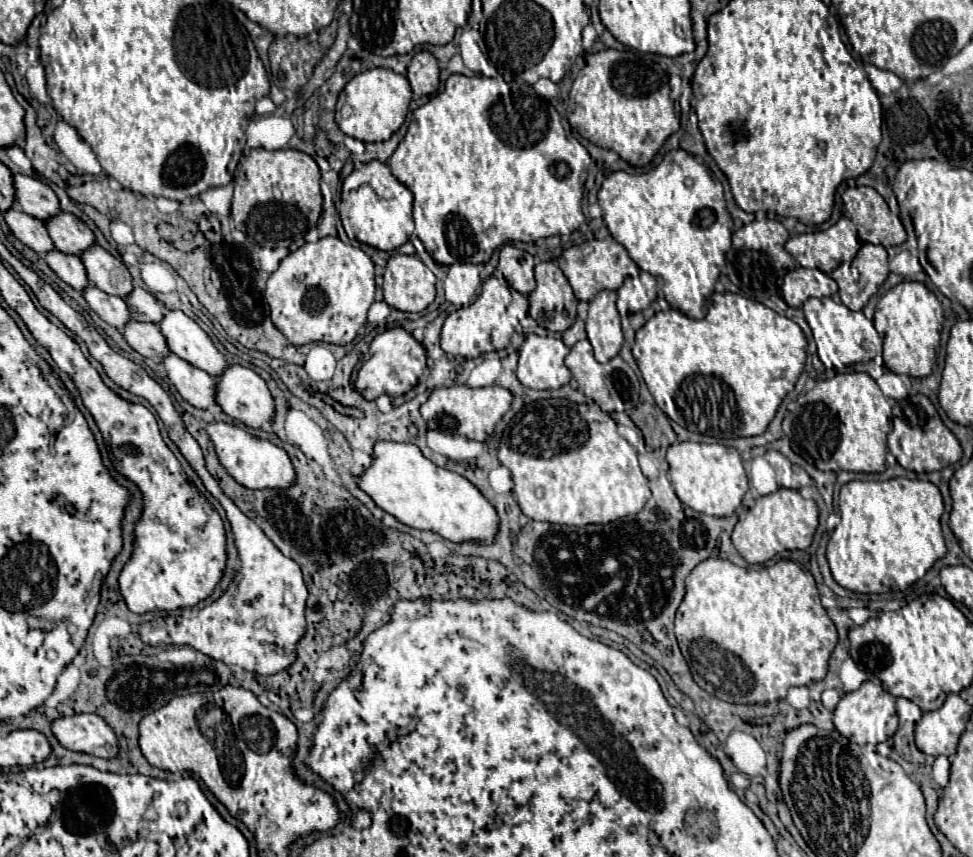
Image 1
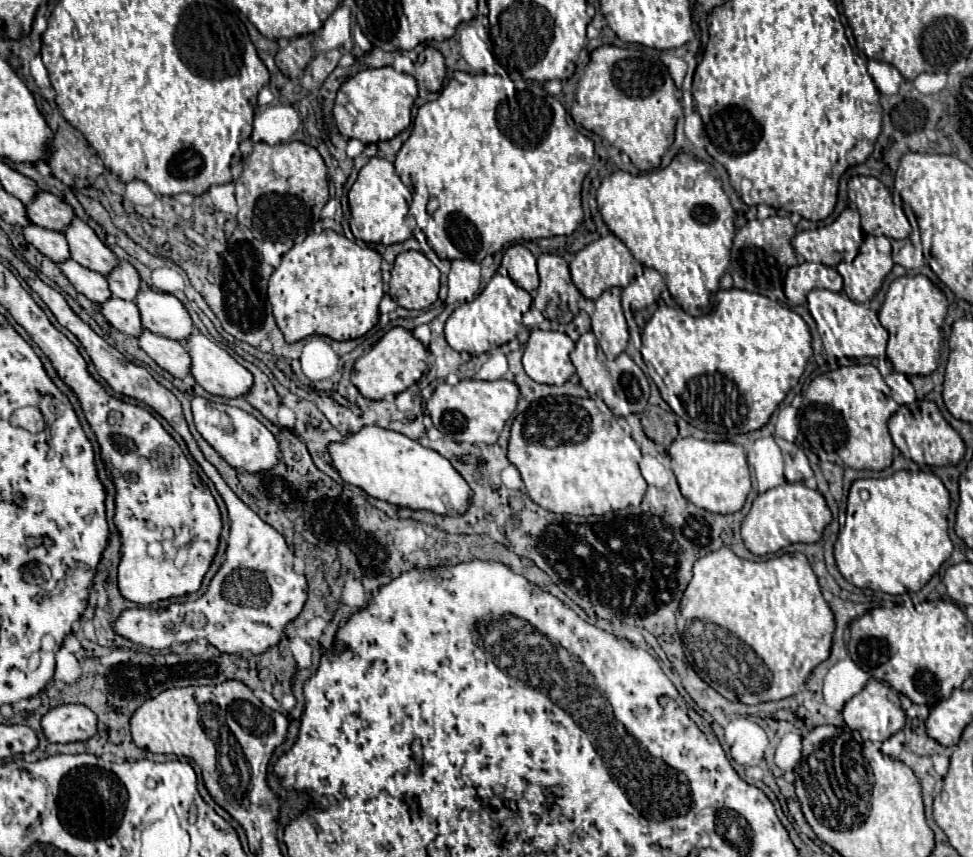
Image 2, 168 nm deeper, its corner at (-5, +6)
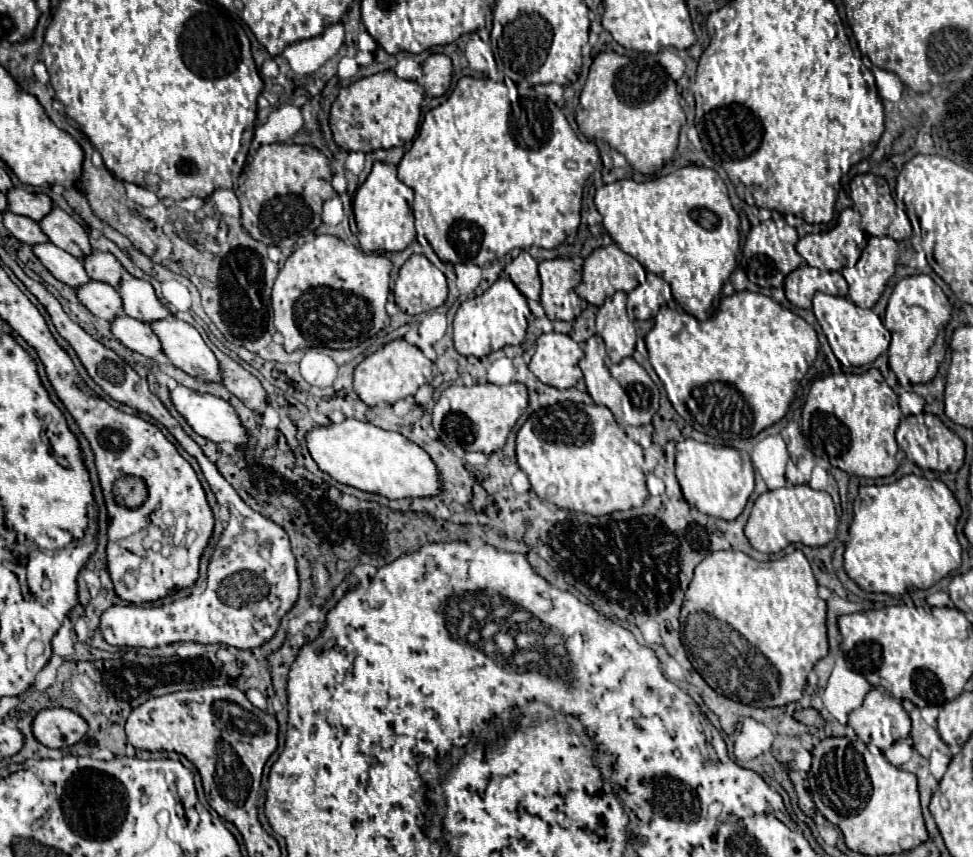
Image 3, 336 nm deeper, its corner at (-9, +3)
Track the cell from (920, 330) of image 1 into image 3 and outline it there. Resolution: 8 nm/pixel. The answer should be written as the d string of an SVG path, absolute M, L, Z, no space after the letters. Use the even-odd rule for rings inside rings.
M926 274L906 276L894 286L886 306L883 323L892 334L888 346L888 364L902 386L930 382L937 375L946 353L944 337L938 336L938 332L948 322L950 322L950 302L942 292L942 288L930 276Z

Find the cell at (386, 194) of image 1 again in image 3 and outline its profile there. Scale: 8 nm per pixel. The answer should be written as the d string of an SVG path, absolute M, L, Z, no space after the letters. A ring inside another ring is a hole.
M374 162L372 172L368 174L366 182L358 188L354 196L354 216L358 226L358 242L364 252L398 252L404 250L408 244L416 240L414 230L414 214L412 204L414 194L412 190L396 178L396 166Z

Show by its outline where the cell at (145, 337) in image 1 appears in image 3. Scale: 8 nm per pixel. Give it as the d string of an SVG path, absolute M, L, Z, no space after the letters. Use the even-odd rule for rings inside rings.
M90 280L76 288L78 300L96 316L110 322L114 312L122 312L122 300L118 300L118 292L106 282Z

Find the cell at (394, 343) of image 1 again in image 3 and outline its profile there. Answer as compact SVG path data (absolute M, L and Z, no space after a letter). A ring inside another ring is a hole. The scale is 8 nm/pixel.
M404 338L386 344L372 356L366 356L354 370L354 390L360 396L360 400L368 406L378 406L382 402L394 404L400 398L414 396L420 386L430 382L432 382L432 362Z

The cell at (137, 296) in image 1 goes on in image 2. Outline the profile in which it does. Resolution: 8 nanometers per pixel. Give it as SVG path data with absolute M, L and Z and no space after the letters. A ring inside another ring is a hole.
M120 261L118 267L110 273L108 277L108 285L112 295L124 299L124 301L136 301L138 291L140 291L140 275L138 271L128 263L128 261Z

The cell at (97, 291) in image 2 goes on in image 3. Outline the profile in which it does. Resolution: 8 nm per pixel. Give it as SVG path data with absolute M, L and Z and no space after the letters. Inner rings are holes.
M52 242L36 244L36 246L32 246L32 252L54 278L58 278L60 282L64 282L72 288L76 288L78 284L86 284L86 280L90 280L86 276L86 270L82 268L82 262L78 258L74 258L72 254L64 252L62 248L54 246Z

